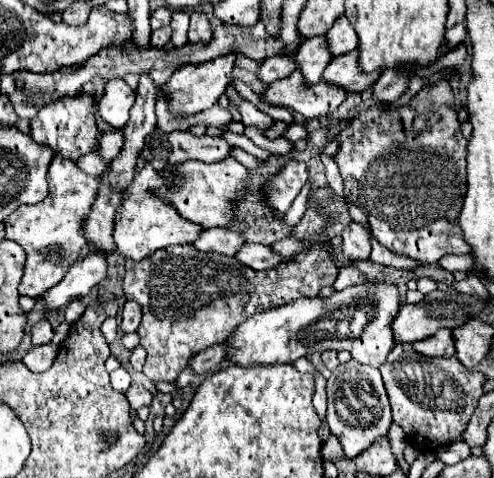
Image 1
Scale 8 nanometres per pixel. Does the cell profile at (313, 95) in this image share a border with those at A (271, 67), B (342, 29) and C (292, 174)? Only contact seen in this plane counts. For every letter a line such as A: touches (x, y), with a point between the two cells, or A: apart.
A: touches (282, 78)
B: apart
C: apart

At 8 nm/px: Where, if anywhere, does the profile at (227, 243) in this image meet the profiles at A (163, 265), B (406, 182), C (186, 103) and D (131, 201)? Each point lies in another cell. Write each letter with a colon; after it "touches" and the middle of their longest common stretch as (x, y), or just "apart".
A: touches (212, 251)
B: apart
C: apart
D: touches (198, 236)

